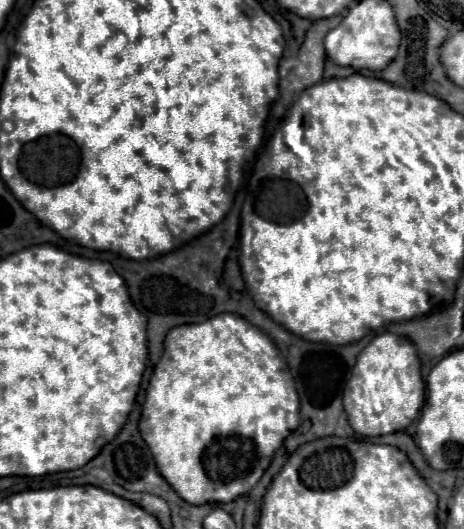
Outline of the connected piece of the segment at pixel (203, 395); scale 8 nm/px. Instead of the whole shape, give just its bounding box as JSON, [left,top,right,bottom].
[140,314,300,504]

